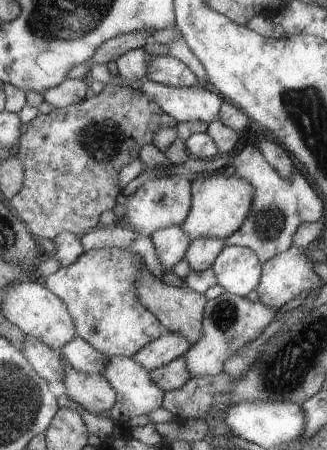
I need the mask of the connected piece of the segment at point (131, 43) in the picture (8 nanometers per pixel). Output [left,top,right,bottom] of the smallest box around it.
[86,31,153,68]

